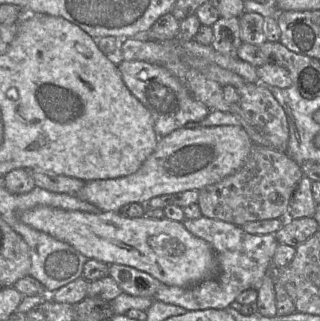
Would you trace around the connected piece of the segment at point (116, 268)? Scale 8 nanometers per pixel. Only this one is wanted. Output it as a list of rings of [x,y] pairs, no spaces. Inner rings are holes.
[[[121,264],[109,265],[109,276],[123,292],[139,297],[153,298],[162,284],[144,271]]]

